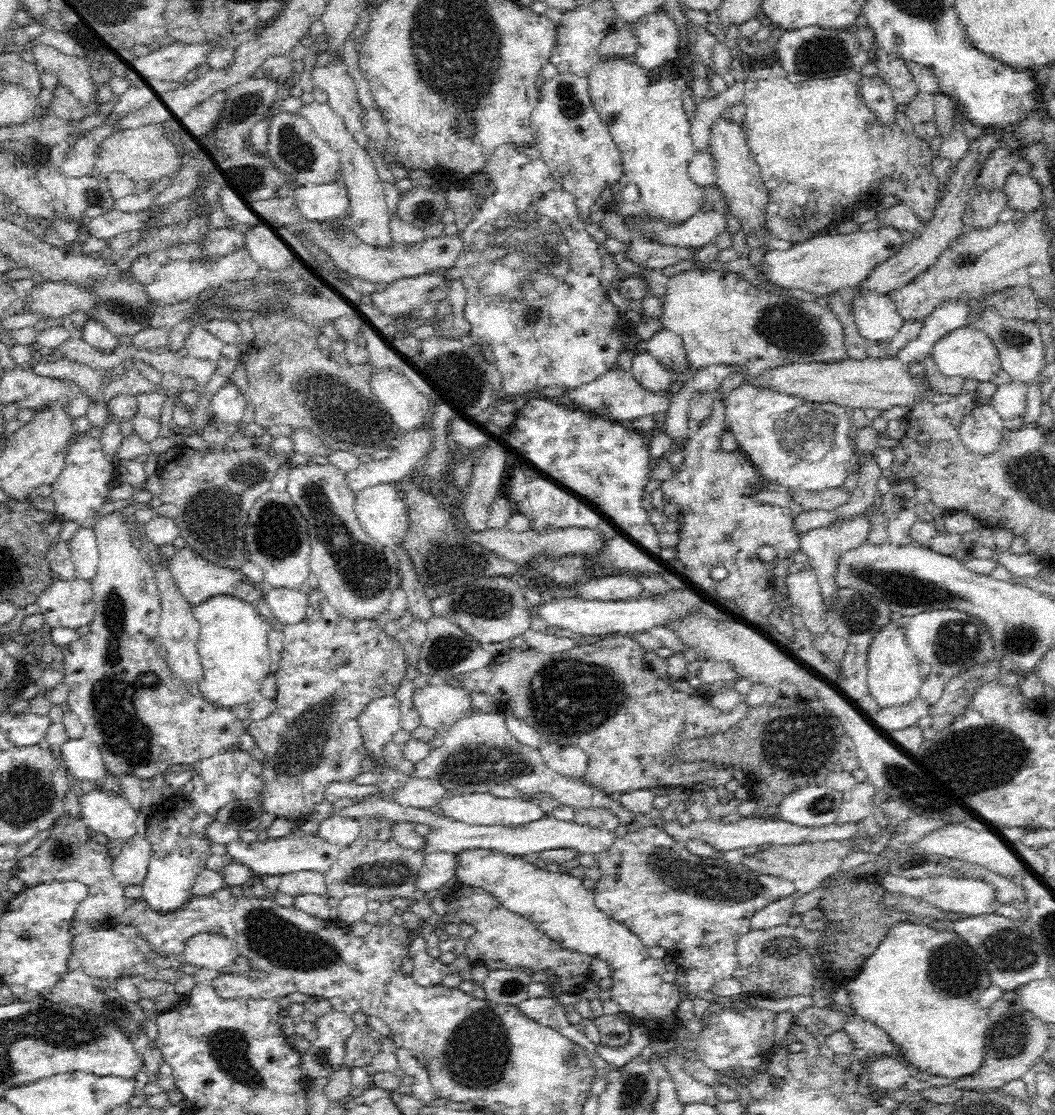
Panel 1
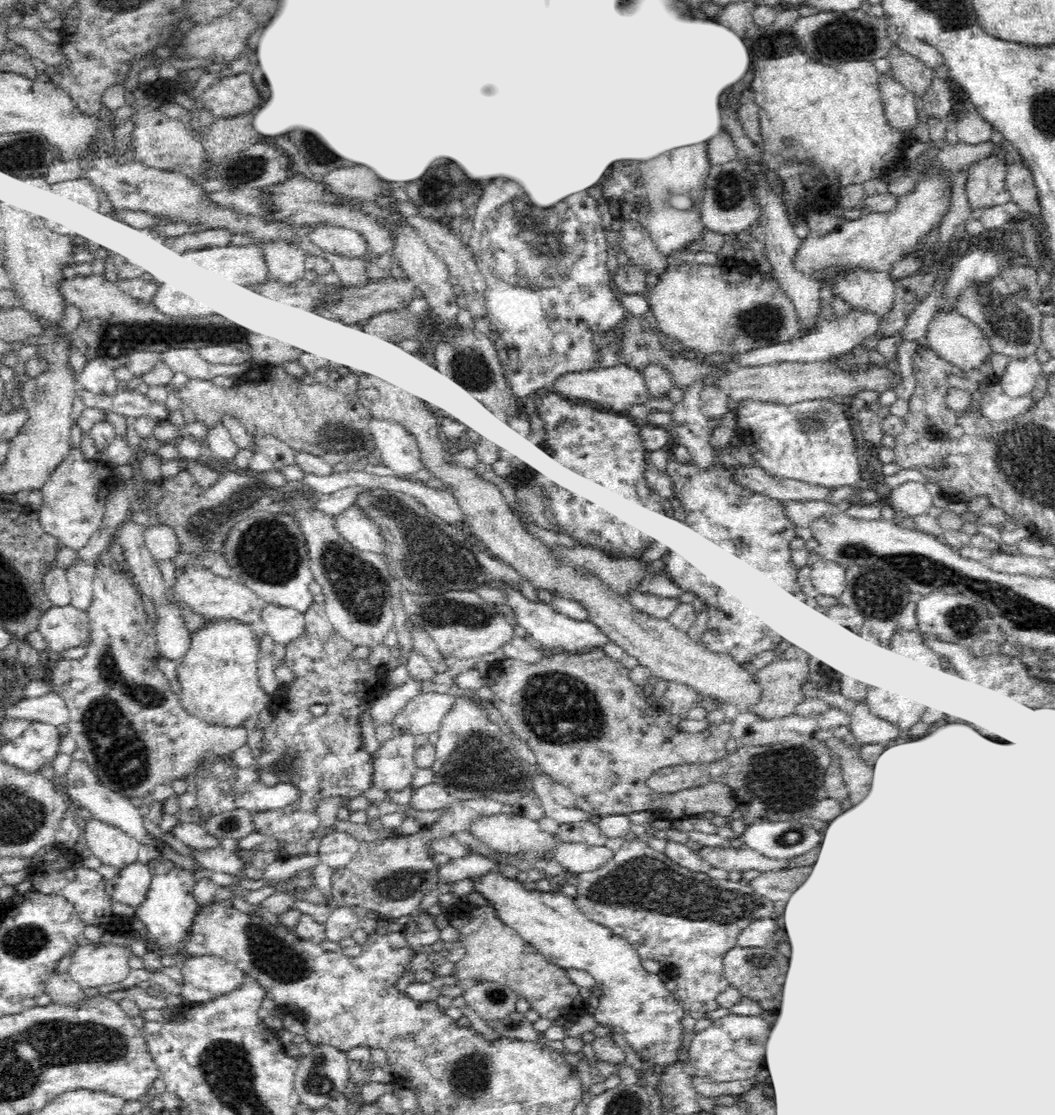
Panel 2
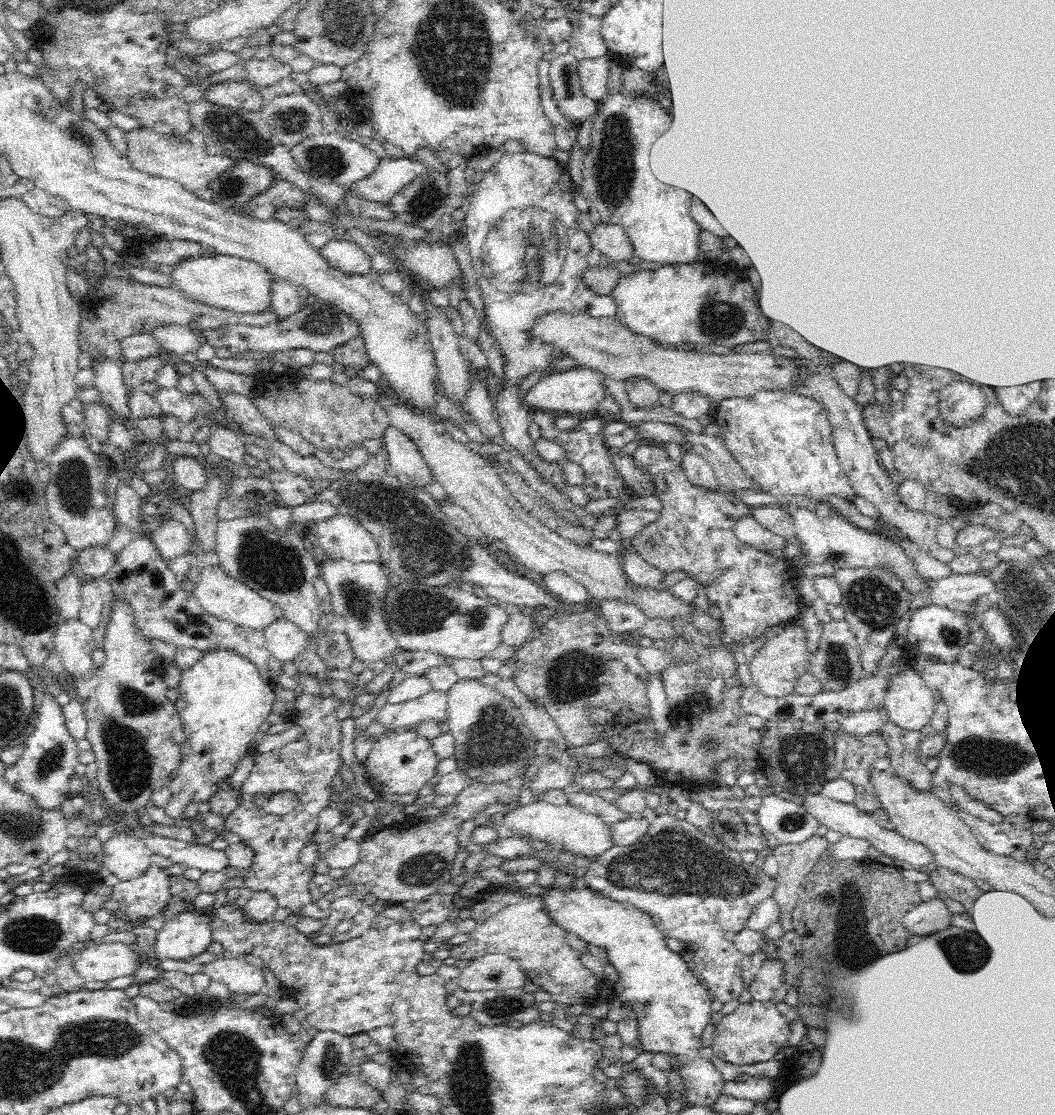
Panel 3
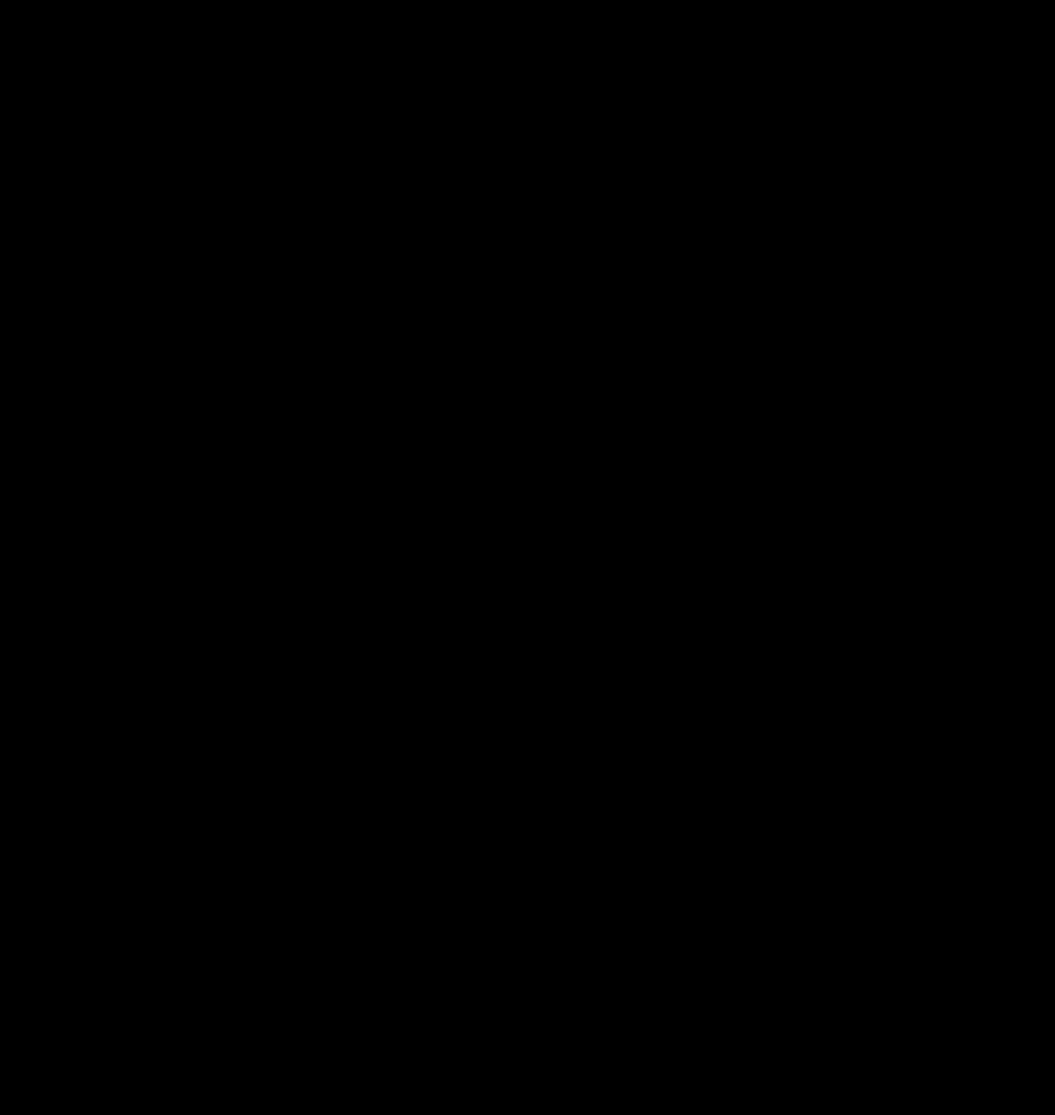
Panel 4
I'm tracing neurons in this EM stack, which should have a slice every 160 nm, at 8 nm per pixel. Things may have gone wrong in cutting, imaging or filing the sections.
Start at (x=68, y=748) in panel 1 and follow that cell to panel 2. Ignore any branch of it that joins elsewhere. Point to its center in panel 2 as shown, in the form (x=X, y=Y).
(x=84, y=789)

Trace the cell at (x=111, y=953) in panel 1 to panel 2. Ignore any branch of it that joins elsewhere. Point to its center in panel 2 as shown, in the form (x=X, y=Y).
(x=93, y=967)

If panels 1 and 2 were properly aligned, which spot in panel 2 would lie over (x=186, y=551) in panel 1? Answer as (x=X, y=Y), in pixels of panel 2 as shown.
(x=177, y=564)

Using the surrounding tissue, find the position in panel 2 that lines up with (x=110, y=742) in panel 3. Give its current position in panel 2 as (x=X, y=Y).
(x=102, y=736)

